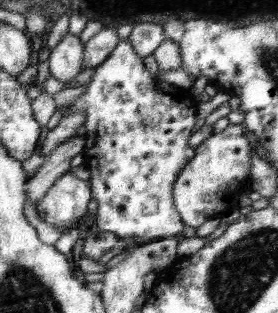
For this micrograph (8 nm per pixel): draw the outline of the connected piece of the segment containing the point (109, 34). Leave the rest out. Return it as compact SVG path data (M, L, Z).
M104 26L99 33L83 44L82 71L101 65L118 48L119 41L121 39L118 37L118 30L113 26Z

